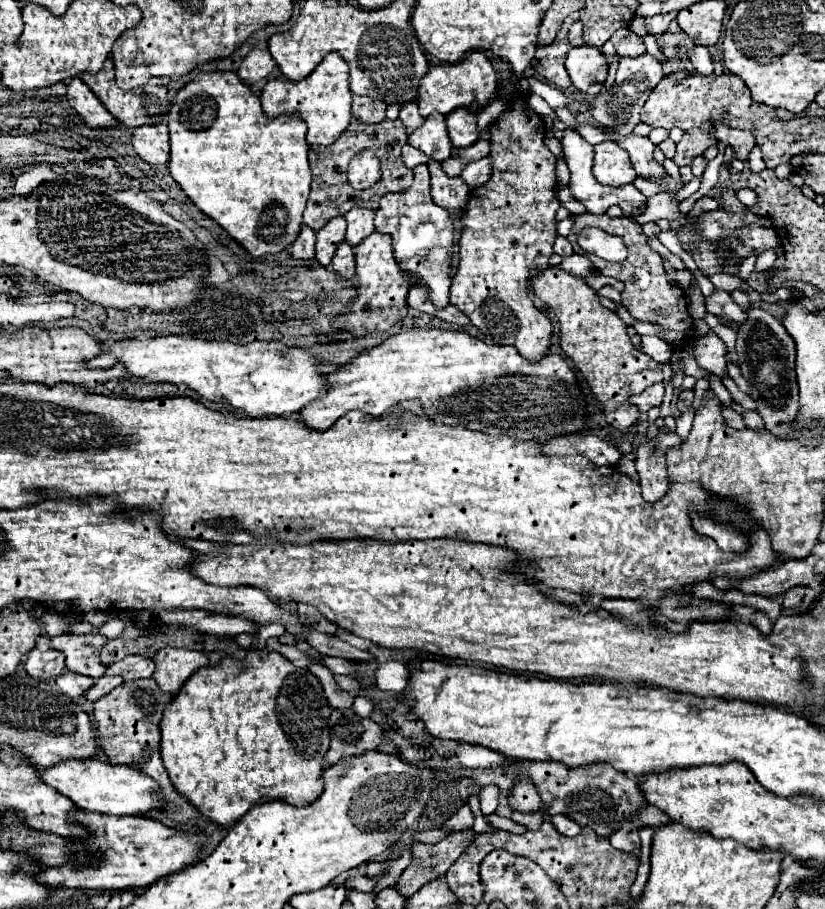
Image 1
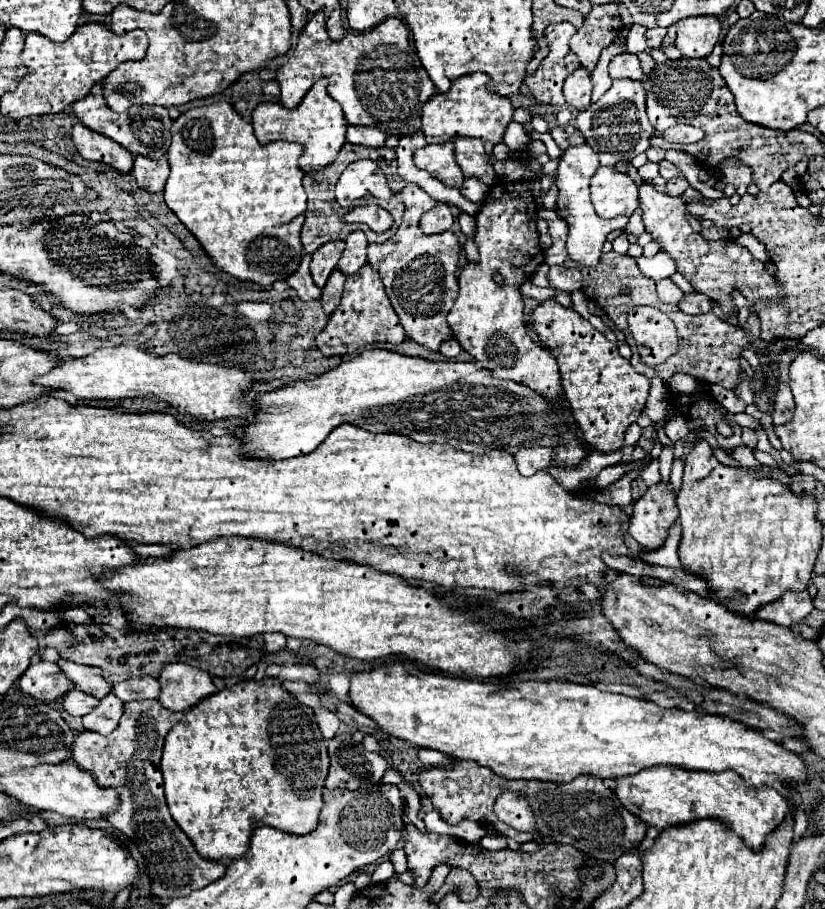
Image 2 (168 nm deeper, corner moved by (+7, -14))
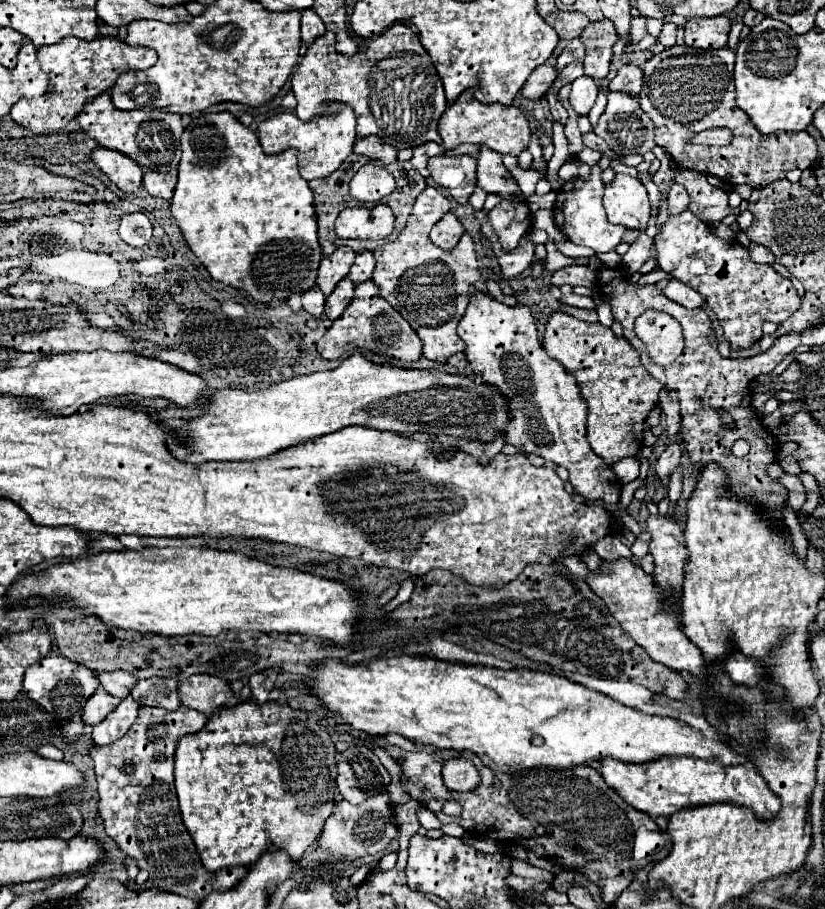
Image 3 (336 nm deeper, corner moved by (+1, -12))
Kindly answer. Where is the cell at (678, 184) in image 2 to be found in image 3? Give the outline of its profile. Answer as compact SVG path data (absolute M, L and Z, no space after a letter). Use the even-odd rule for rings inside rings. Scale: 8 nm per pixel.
M673 184L669 190L669 214L683 212L689 204L689 194L681 184Z

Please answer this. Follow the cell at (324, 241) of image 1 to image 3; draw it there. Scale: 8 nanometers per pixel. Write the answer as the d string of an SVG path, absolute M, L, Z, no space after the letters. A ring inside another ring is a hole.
M339 246L331 256L323 256L317 276L317 286L323 290L325 296L333 292L339 280L343 280L349 272L349 266L353 264L355 252L347 246Z

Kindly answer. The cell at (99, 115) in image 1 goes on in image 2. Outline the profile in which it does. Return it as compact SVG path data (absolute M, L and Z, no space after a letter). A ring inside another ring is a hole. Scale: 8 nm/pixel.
M75 124L71 132L73 132L71 138L73 138L79 154L85 160L109 164L113 170L117 170L121 174L131 172L133 156L127 154L127 150L123 150L123 146L111 142L111 138L103 138L101 134L95 134L95 132L83 128L81 124Z

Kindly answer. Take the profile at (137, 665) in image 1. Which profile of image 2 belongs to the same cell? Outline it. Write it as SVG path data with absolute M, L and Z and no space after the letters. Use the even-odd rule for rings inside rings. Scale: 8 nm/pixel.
M151 676L147 678L129 678L127 682L119 682L113 686L113 694L123 702L133 700L157 700L159 698L159 682Z

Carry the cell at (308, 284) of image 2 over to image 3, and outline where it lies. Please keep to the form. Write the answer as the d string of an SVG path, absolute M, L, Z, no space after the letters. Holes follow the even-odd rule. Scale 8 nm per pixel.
M313 286L311 290L303 292L301 294L301 302L303 302L303 308L313 314L313 316L323 316L323 306L325 306L325 294Z

